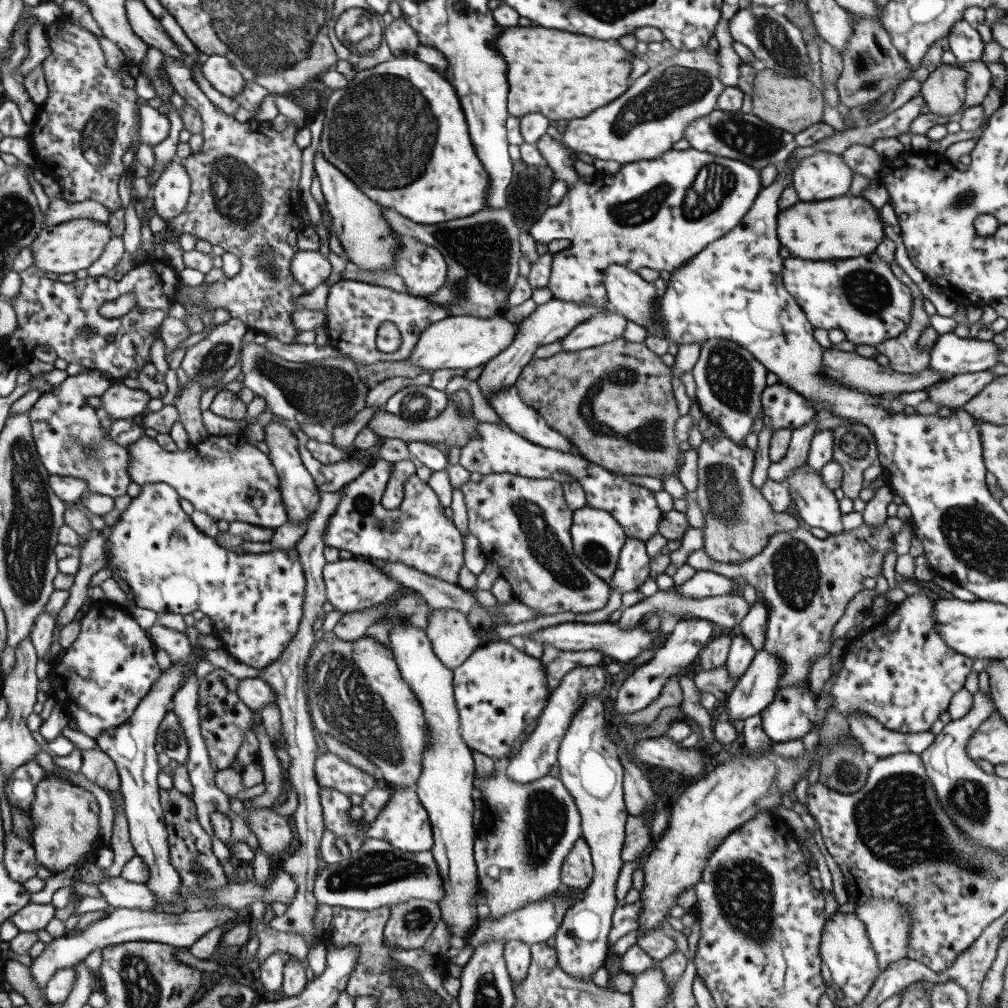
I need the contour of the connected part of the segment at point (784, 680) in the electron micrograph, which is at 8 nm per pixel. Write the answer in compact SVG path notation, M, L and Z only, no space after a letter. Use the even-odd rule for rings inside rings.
M863 522L856 529L841 531L834 535L828 534L824 539L816 538L800 526L789 532L776 532L759 554L739 565L711 561L701 548L689 554L685 562L695 571L715 572L729 579L741 578L755 590L757 600L763 601L767 608L767 625L762 649L774 654L782 664L779 688L807 685L807 674L812 660L830 650L831 629L841 618L853 596L865 591L861 584L863 578L875 578L881 574L883 557L894 548L893 535L884 522L882 524Z

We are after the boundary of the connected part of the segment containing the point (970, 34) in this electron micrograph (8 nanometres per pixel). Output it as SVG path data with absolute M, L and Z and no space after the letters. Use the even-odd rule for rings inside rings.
M963 19L951 26L946 38L949 50L955 57L955 63L980 60L984 43L977 31Z

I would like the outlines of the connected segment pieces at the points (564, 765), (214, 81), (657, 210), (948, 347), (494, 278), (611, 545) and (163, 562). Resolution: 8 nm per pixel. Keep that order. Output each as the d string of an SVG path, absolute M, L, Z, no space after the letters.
M589 696L574 712L571 722L560 740L556 754L558 766L558 779L562 782L565 790L573 799L576 809L580 814L580 828L582 837L588 844L592 862L592 879L584 890L583 896L577 900L563 915L561 924L554 934L554 949L558 965L565 974L573 978L591 978L591 974L604 966L606 952L608 951L607 935L612 923L612 914L617 907L617 899L613 894L615 880L621 870L622 860L620 850L624 841L624 825L628 815L622 799L623 767L618 759L618 750L606 737L605 716L599 696Z
M214 54L208 56L200 66L205 80L219 94L233 99L241 93L245 80L239 75L238 71L235 71L235 68L226 58Z
M545 134L545 136L539 138L539 140L534 143L534 146L537 147L537 150L541 153L542 159L545 160L545 164L552 170L552 176L554 176L556 180L563 180L567 186L567 190L563 194L561 201L556 206L547 207L541 218L533 223L528 231L533 237L533 240L541 244L547 245L550 240L559 240L559 238L561 238L561 240L569 240L570 242L567 248L552 254L550 273L548 276L548 283L546 284L546 287L552 294L552 298L555 300L562 300L563 302L584 302L585 304L592 304L593 306L604 306L604 304L608 304L603 279L605 278L606 268L610 264L619 264L629 269L631 272L636 272L639 268L651 268L651 270L657 270L657 272L669 272L669 274L671 274L674 270L686 264L692 256L695 256L700 250L703 250L710 242L721 238L726 232L729 232L734 226L737 226L741 218L751 209L753 201L755 201L759 191L762 189L760 174L756 168L747 166L747 164L743 164L743 162L733 160L732 158L716 156L709 152L700 152L691 148L687 150L669 149L657 158L622 164L617 172L613 175L609 175L611 182L608 185L599 185L596 187L587 184L587 182L583 182L583 180L579 180L579 177L577 177L573 169L573 162L575 162L577 158L571 154L571 150L564 144L559 144L557 140L553 140L551 136Z
M950 331L938 336L926 368L946 376L987 371L998 362L997 356L999 350L993 349L989 341L959 338Z
M502 207L501 209L485 208L478 211L477 214L471 214L467 218L457 218L437 224L417 224L407 218L397 214L389 208L381 208L383 220L389 223L396 234L411 236L416 238L421 244L436 248L439 254L443 256L446 264L446 277L441 288L424 296L425 299L435 304L446 306L450 310L450 316L471 315L477 318L491 318L495 315L501 315L507 309L506 300L510 293L511 287L515 284L517 273L517 258L520 257L520 244L518 243L519 229L515 227L513 218L509 210Z
M583 505L574 510L571 517L570 543L571 553L599 579L609 582L615 571L621 547L625 544L626 536L619 523L606 510Z
M154 482L140 485L140 492L137 496L130 498L130 502L125 510L120 512L118 520L112 526L104 525L98 534L104 536L107 541L107 562L105 565L111 566L113 569L113 579L115 581L122 580L127 583L129 591L133 595L131 603L138 608L155 612L157 614L177 614L186 615L193 611L203 613L213 623L213 634L222 642L225 652L241 664L251 666L251 668L263 668L272 660L275 660L280 654L289 639L295 636L297 628L299 628L299 620L301 620L301 604L305 598L305 577L303 577L303 569L299 563L299 558L296 551L293 550L272 550L260 554L235 554L232 550L227 551L225 547L217 544L215 537L209 537L198 531L191 523L188 515L183 513L179 507L180 496L164 482Z

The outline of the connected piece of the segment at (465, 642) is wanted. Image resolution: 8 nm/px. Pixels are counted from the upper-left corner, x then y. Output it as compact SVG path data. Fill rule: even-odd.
M433 609L427 616L427 628L424 634L429 639L433 654L445 668L457 668L476 648L483 642L478 634L469 626L466 614L461 614L457 610Z

